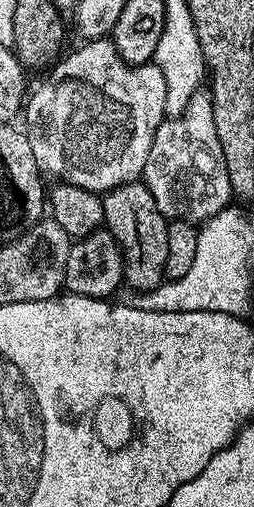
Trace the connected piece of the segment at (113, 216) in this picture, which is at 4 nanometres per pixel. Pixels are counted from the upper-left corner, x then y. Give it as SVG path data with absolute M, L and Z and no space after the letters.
M126 182L123 186L117 186L114 190L107 190L101 195L104 208L104 226L112 232L116 244L122 249L124 259L124 272L122 277L125 285L131 286L131 291L145 292L156 288L164 281L166 261L168 260L168 220L156 208L156 200L152 192L148 192L145 182Z

